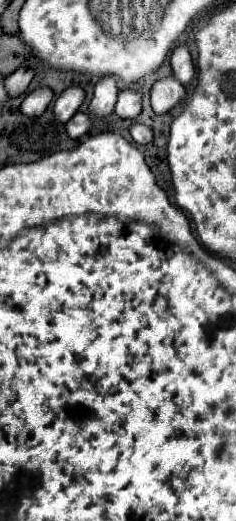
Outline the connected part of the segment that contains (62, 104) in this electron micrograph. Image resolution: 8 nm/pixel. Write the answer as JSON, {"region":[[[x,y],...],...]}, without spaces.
{"region":[[[73,85],[73,87],[67,87],[55,101],[53,105],[53,113],[55,113],[55,119],[61,121],[61,123],[67,123],[75,113],[77,109],[81,107],[81,103],[85,101],[85,91],[79,87],[79,85]]]}

